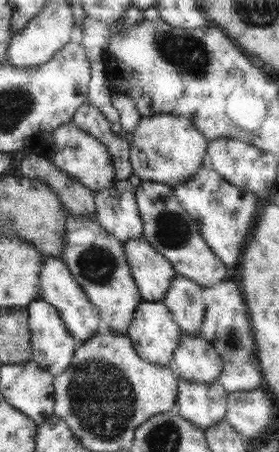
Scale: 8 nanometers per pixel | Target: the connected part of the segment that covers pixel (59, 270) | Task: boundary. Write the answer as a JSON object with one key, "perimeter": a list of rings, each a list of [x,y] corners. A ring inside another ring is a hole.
{"perimeter":[[[44,256],[40,270],[40,299],[53,305],[65,323],[67,330],[79,343],[85,342],[88,338],[97,333],[100,323],[99,311],[90,303],[89,297],[80,287],[80,284],[73,278],[69,267],[57,257]]]}

